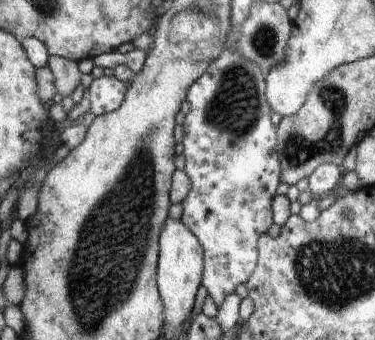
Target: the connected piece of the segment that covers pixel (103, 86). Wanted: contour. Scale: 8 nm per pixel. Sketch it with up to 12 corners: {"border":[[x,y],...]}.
{"border":[[114,76],[92,80],[87,89],[90,112],[116,111],[127,87]]}

